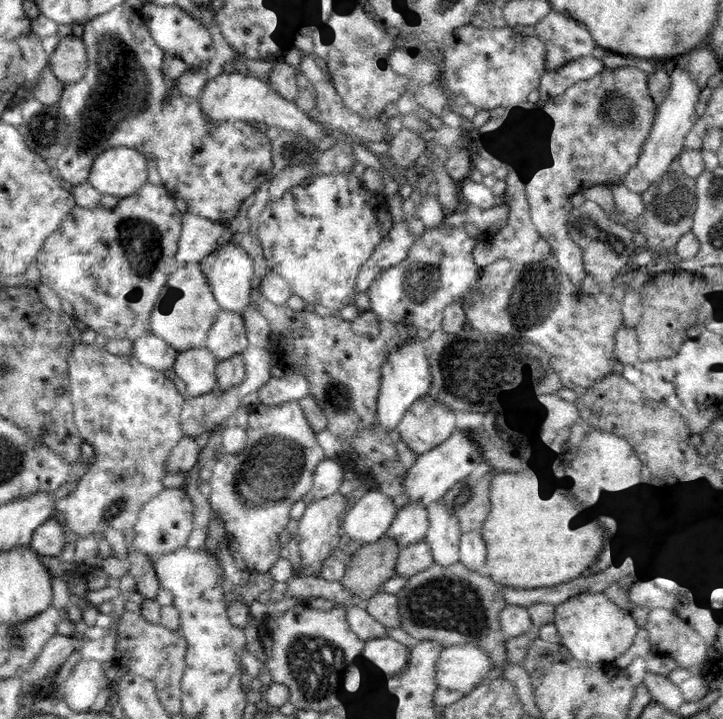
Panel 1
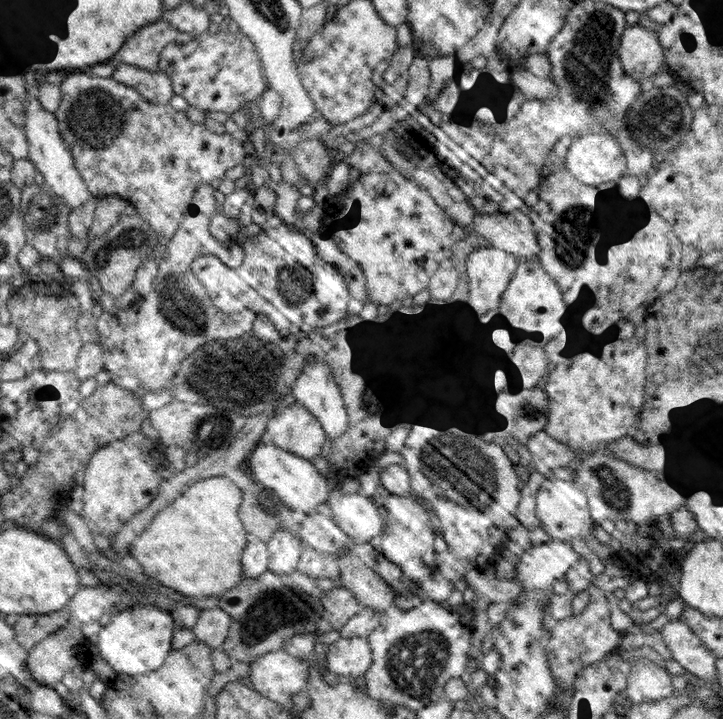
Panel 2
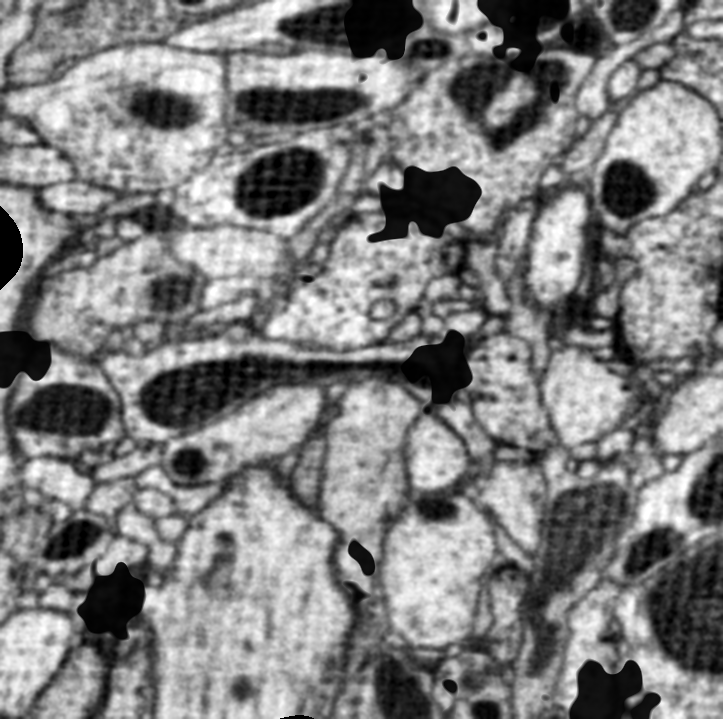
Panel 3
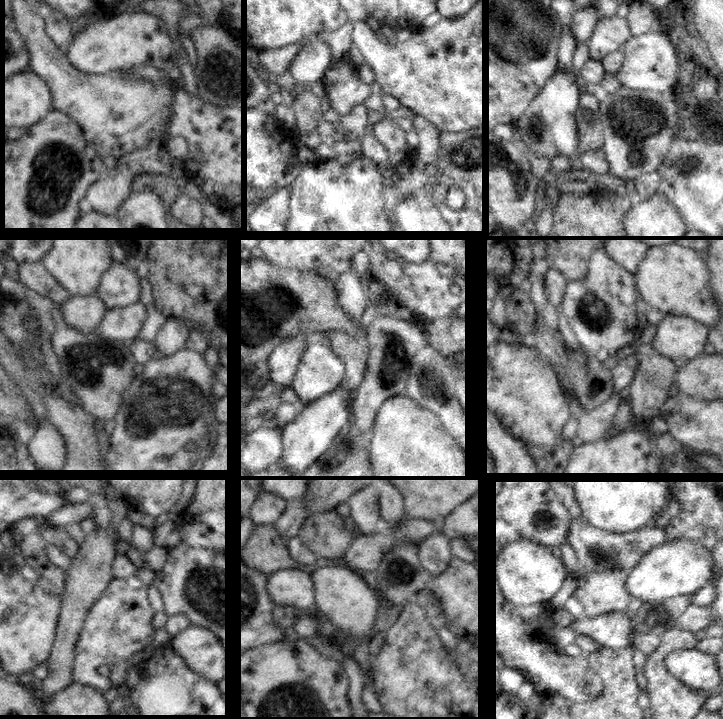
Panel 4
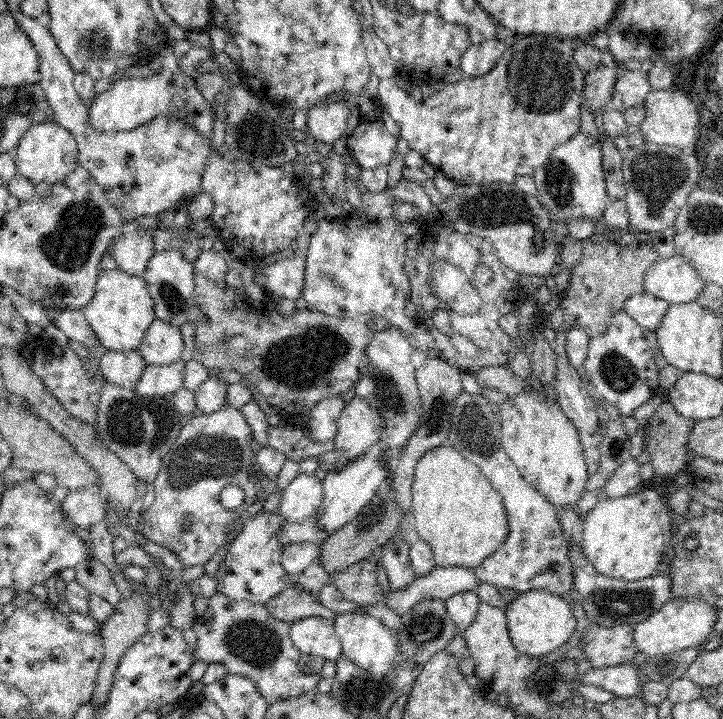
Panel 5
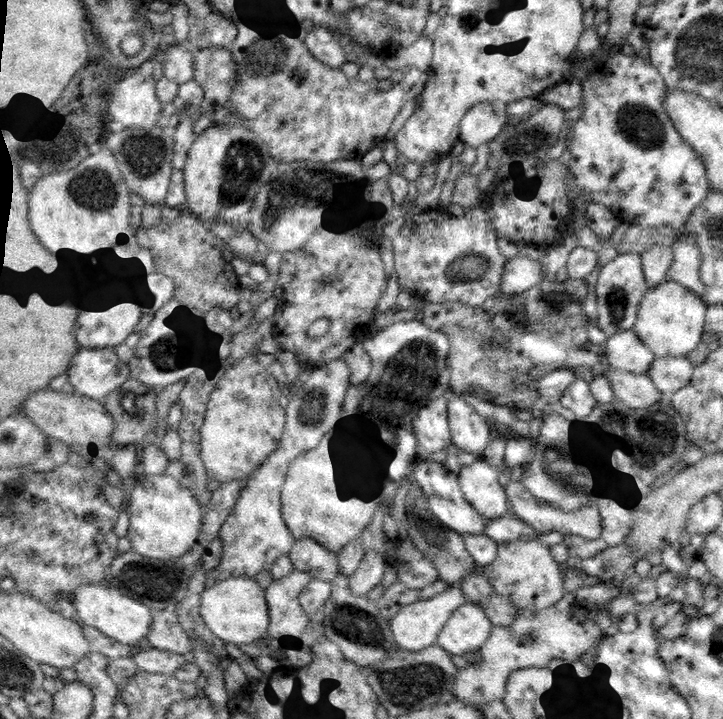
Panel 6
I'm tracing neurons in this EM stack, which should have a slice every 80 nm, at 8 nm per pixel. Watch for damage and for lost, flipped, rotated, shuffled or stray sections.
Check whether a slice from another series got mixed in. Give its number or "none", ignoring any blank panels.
3

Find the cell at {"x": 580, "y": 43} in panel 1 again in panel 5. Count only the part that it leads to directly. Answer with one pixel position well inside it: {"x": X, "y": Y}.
{"x": 458, "y": 7}

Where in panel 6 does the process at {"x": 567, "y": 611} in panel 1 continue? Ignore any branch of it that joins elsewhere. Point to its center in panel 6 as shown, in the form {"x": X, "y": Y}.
{"x": 235, "y": 610}

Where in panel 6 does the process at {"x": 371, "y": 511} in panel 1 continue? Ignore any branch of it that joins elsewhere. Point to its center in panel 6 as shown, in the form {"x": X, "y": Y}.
{"x": 483, "y": 487}

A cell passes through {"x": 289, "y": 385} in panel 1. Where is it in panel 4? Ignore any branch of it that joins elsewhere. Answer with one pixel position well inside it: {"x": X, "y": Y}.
{"x": 173, "y": 335}

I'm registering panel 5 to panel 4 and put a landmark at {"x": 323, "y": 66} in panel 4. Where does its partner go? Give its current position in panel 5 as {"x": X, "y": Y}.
{"x": 350, "y": 119}

